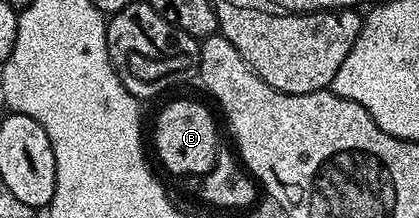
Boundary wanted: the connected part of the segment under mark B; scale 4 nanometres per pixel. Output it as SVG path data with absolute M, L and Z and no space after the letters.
M172 101L156 117L156 153L161 163L180 177L196 179L209 173L221 145L216 134L216 121L200 101Z

